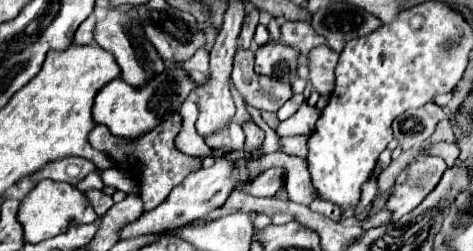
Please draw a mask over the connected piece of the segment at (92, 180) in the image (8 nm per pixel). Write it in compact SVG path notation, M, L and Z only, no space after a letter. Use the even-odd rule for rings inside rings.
M92 172L90 176L86 176L78 186L76 186L80 192L88 192L88 190L92 190L92 188L96 188L96 190L102 190L102 180L100 180L100 176L98 176L98 172Z

